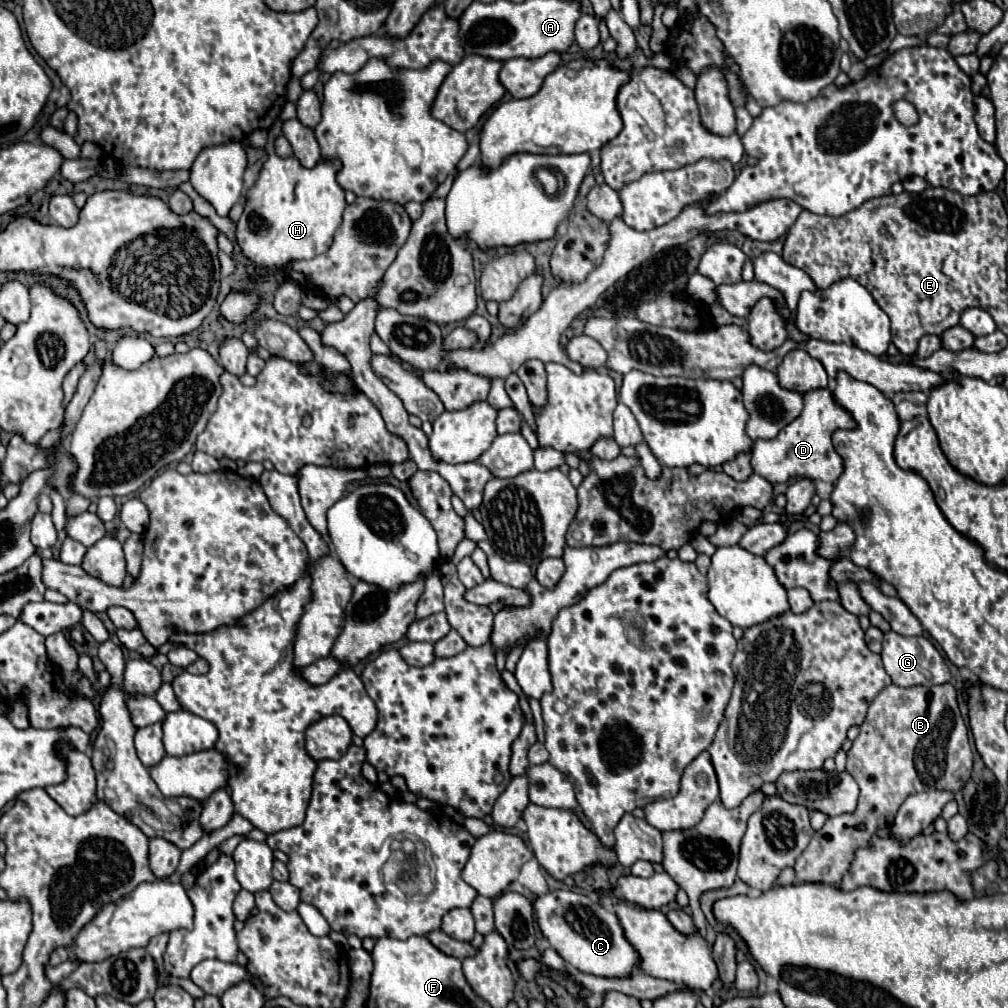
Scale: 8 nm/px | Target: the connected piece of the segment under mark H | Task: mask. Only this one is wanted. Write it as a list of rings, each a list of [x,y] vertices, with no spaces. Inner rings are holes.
[[[278,118],[268,131],[269,160],[259,180],[247,190],[247,206],[237,222],[237,244],[257,264],[257,270],[281,268],[291,260],[309,260],[327,252],[347,206],[345,190],[337,182],[337,174],[341,172],[337,158],[321,158],[315,168],[303,168],[295,156],[283,160],[275,154],[274,141],[281,134],[282,124]],[[261,220],[267,224],[261,224]]]

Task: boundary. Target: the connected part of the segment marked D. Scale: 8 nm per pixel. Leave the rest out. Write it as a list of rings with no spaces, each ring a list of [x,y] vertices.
[[[829,388],[811,390],[805,394],[805,408],[801,416],[785,426],[775,440],[755,440],[751,452],[753,472],[771,484],[787,482],[791,476],[807,476],[811,480],[833,484],[839,478],[839,472],[843,472],[843,458],[835,452],[831,436],[835,430],[851,428],[857,428],[855,420],[851,420],[851,414],[845,408],[839,408],[839,404],[835,404],[833,392]]]

